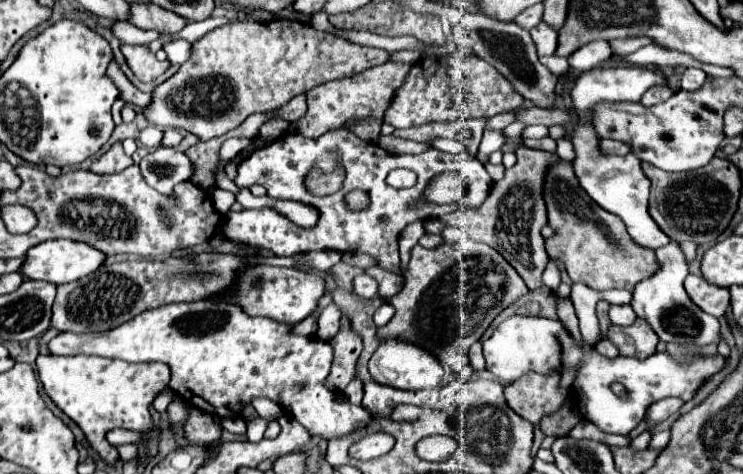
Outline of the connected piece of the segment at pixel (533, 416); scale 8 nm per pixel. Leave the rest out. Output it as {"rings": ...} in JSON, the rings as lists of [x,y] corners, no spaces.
{"rings":[[[526,373],[508,385],[506,401],[520,417],[538,425],[542,417],[554,413],[570,399],[570,393],[558,389],[558,381],[560,375],[544,377],[540,373]]]}

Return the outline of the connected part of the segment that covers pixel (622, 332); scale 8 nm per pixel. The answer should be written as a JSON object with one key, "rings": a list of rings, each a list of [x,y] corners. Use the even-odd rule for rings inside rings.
{"rings":[[[640,317],[632,325],[626,325],[626,327],[610,325],[608,339],[618,347],[620,355],[636,357],[636,359],[650,357],[658,345],[656,333],[646,321],[640,321]]]}

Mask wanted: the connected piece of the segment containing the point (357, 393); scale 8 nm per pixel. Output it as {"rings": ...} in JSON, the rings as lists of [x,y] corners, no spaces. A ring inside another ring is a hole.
{"rings":[[[353,379],[343,392],[344,397],[354,405],[361,406],[363,398],[363,384],[359,379]]]}

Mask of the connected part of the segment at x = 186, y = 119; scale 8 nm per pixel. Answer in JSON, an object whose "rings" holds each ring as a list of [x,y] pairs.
{"rings":[[[274,19],[266,23],[228,23],[192,43],[190,59],[184,65],[180,65],[180,69],[170,79],[160,83],[152,91],[152,105],[144,109],[144,117],[148,123],[156,127],[186,129],[198,135],[202,141],[208,141],[212,137],[236,129],[250,113],[280,109],[292,97],[308,93],[316,85],[322,85],[332,79],[354,77],[368,67],[386,63],[388,59],[390,53],[384,49],[360,47],[298,21]]]}

